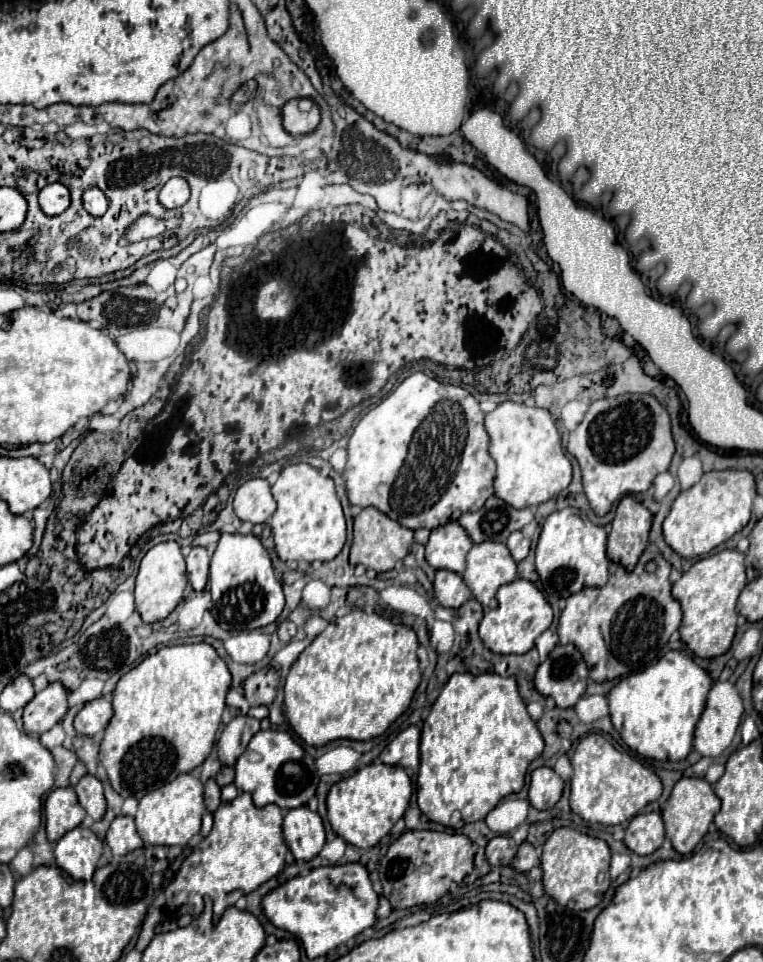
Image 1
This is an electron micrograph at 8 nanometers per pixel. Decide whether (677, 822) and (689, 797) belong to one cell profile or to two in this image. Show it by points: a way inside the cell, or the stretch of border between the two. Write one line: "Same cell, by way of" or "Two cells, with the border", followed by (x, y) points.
Same cell, by way of (681, 810)

